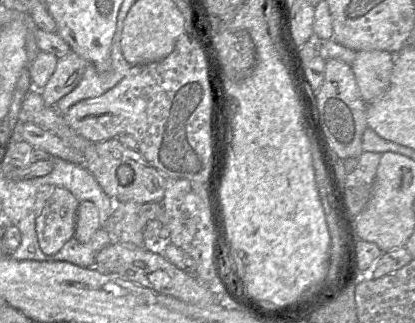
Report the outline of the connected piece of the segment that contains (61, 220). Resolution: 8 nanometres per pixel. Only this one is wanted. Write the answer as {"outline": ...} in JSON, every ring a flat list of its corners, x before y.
{"outline":[[54,189,35,221,39,245,44,254,56,254,75,236,79,203,67,189]]}

